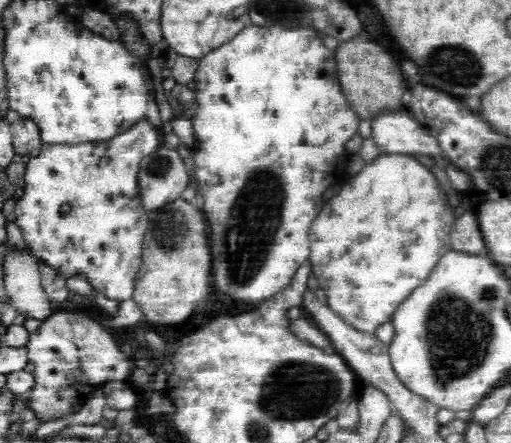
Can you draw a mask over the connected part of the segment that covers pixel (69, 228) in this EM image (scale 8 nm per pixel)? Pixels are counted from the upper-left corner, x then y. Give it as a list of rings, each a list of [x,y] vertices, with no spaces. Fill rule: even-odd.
[[[147,117],[128,132],[104,142],[66,145],[41,143],[38,156],[26,163],[24,196],[16,202],[16,224],[20,226],[28,250],[59,272],[64,279],[81,276],[106,298],[122,302],[132,296],[134,280],[141,265],[142,242],[148,226],[145,206],[138,197],[140,161],[160,147],[158,130]],[[68,204],[70,212],[60,214],[60,206]]]

